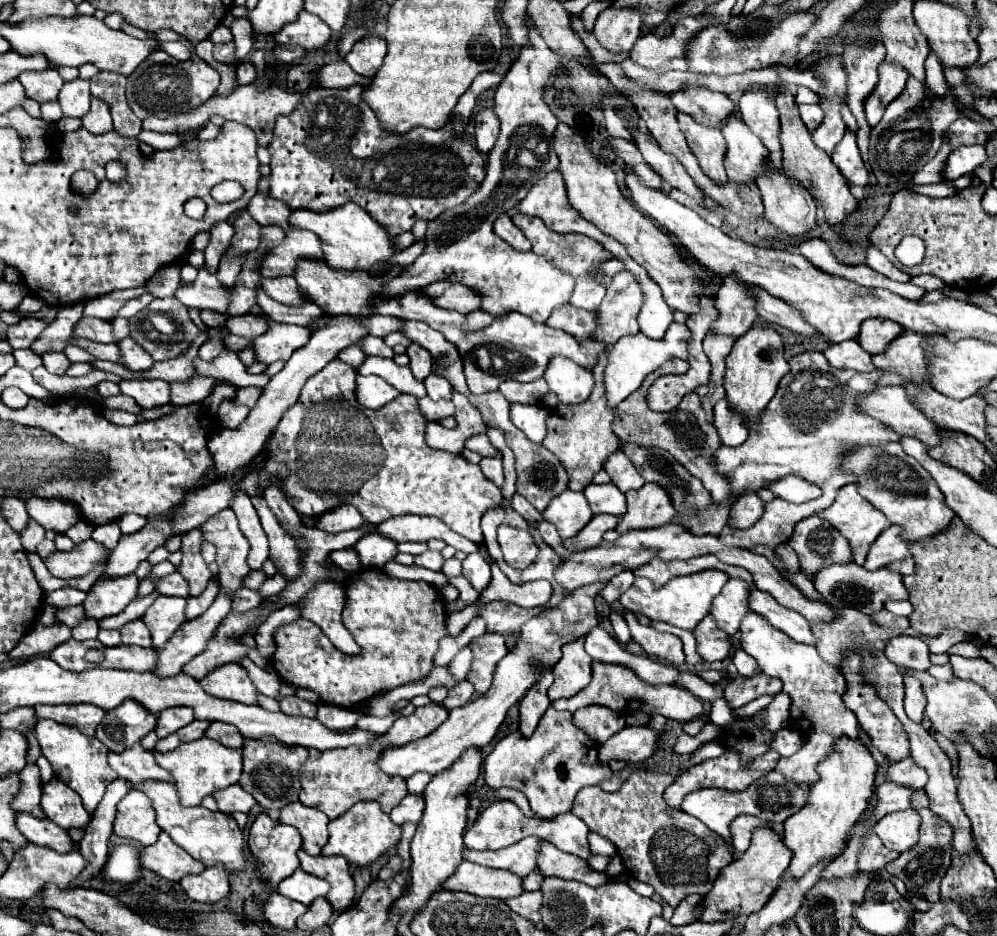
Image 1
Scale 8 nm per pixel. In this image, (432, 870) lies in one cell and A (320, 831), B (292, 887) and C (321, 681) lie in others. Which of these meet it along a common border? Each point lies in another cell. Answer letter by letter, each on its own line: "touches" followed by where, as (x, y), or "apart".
A: apart
B: apart
C: apart

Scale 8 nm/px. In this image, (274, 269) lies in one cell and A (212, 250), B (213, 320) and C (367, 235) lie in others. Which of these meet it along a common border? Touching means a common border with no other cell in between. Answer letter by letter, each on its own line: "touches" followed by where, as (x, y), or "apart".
A: apart
B: apart
C: touches (316, 236)

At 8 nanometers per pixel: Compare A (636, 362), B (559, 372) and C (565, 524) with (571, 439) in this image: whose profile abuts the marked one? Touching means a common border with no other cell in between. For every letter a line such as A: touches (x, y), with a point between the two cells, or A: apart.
A: touches (603, 379)
B: touches (588, 395)
C: touches (574, 490)

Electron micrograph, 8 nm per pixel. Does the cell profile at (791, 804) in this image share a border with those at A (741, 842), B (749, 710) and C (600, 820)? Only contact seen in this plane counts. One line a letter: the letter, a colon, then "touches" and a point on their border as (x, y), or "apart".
A: touches (746, 814)
B: apart
C: touches (707, 827)

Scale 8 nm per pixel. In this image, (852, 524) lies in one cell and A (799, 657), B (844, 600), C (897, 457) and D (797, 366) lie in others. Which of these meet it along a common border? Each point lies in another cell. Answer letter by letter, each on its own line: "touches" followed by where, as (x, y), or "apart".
A: apart
B: touches (856, 563)
C: touches (872, 504)
D: touches (836, 495)

